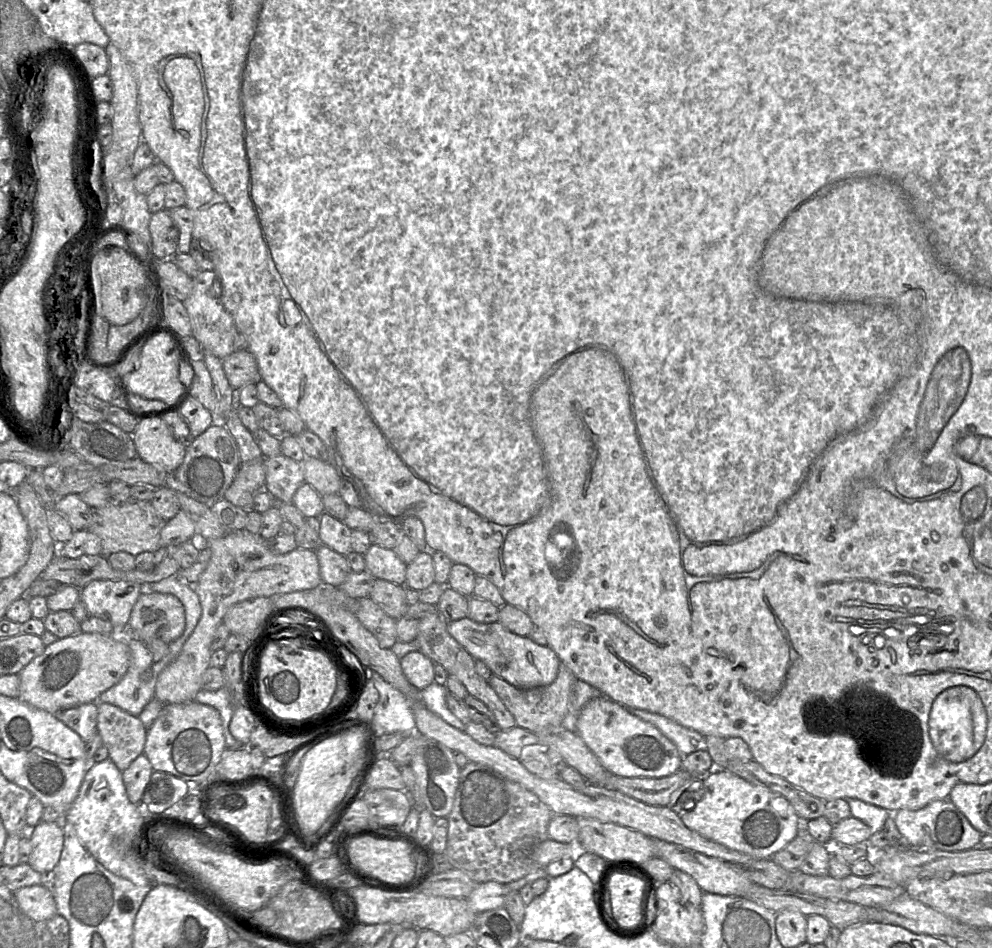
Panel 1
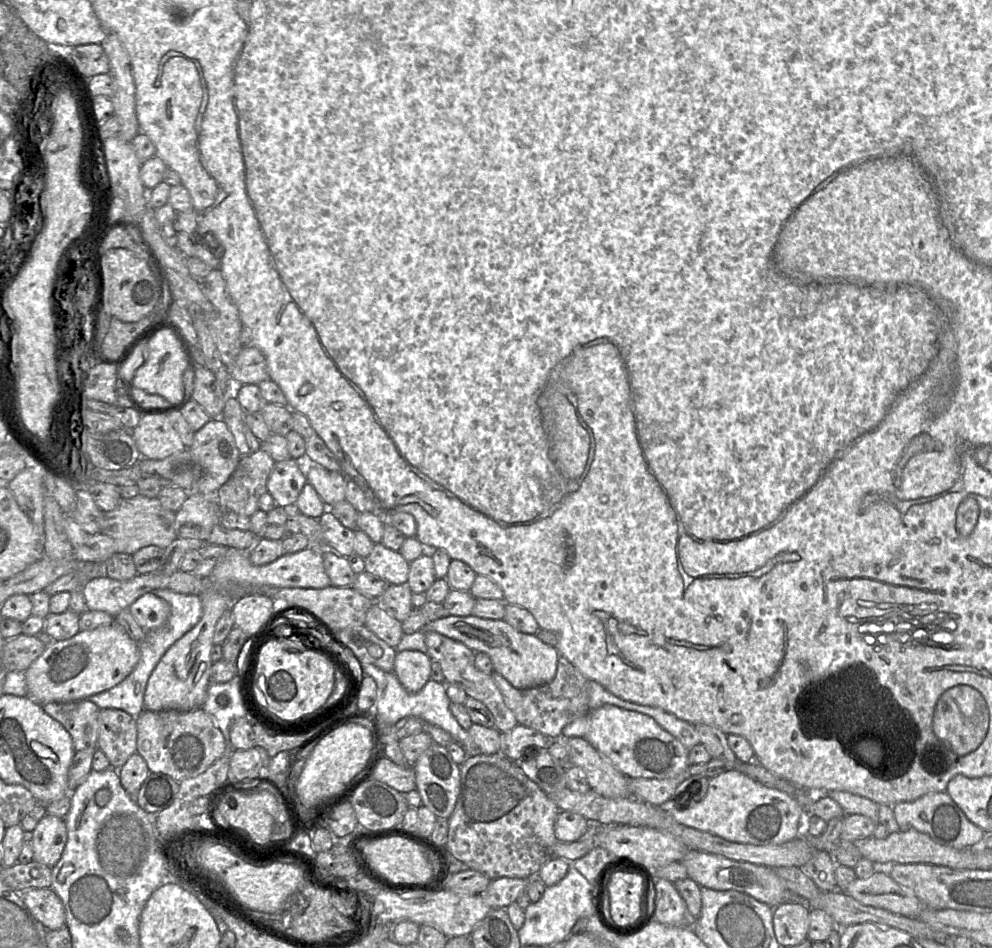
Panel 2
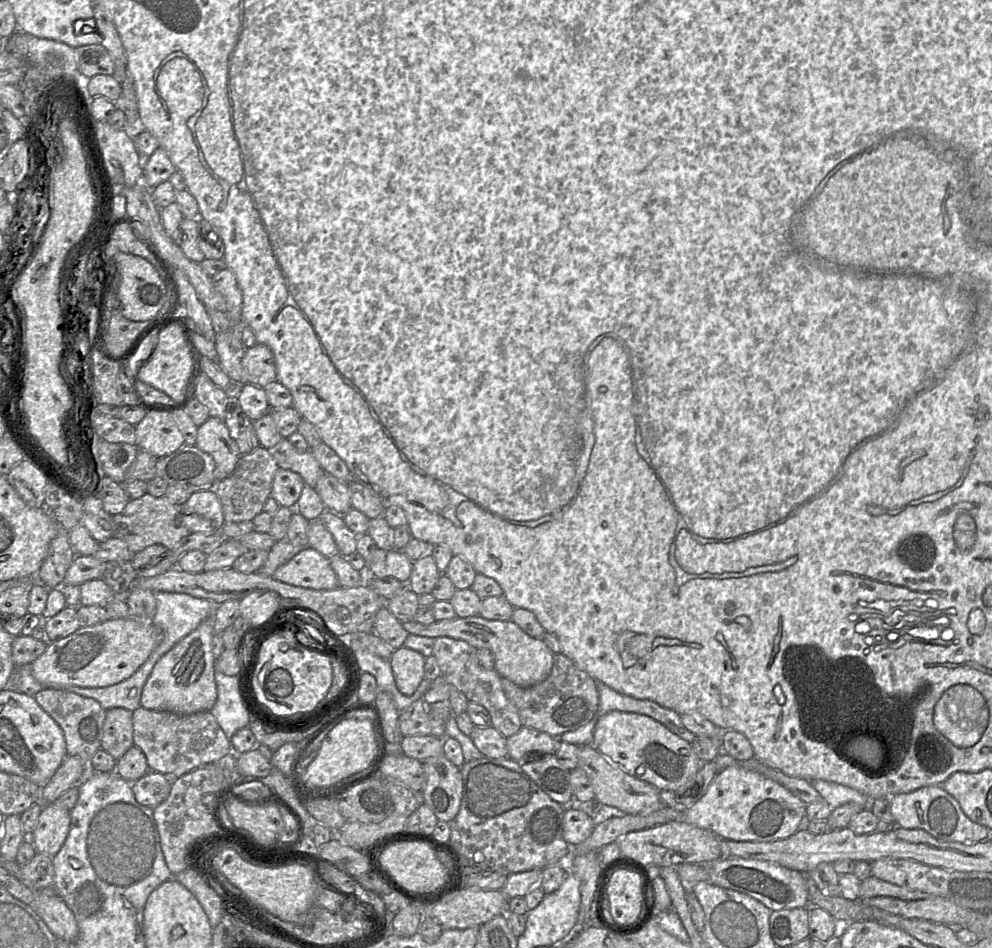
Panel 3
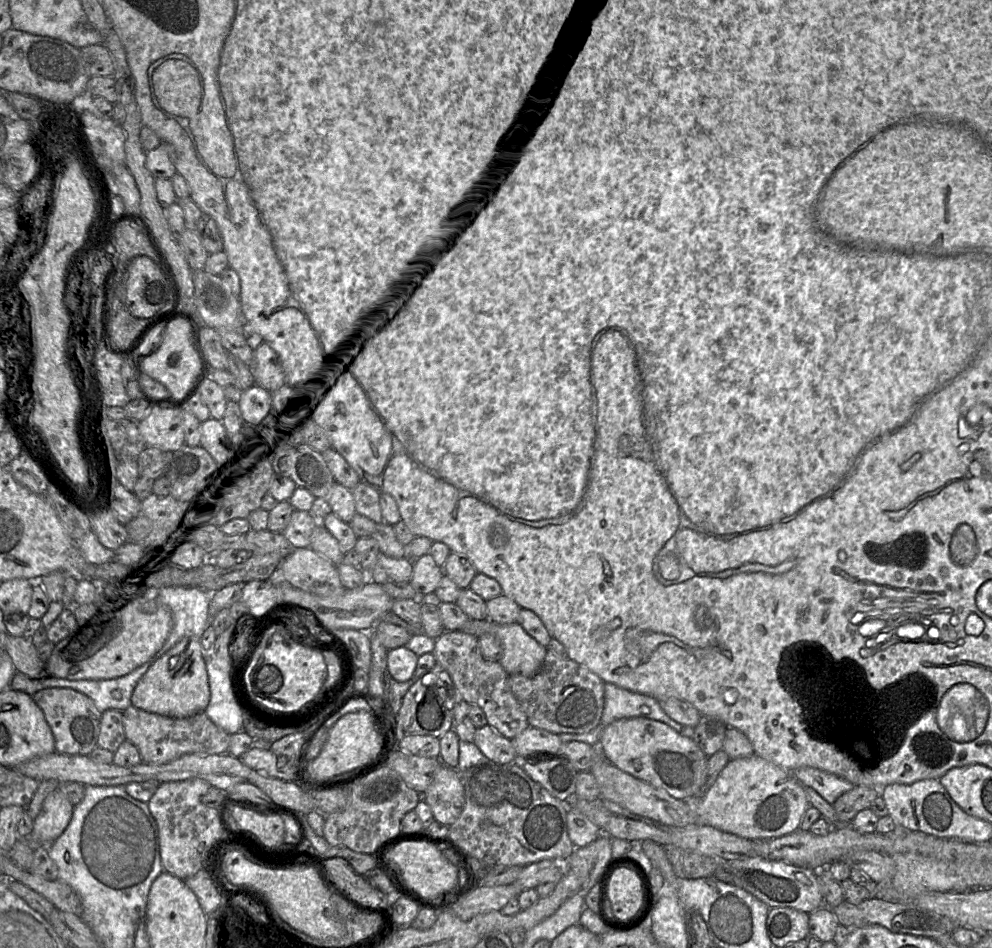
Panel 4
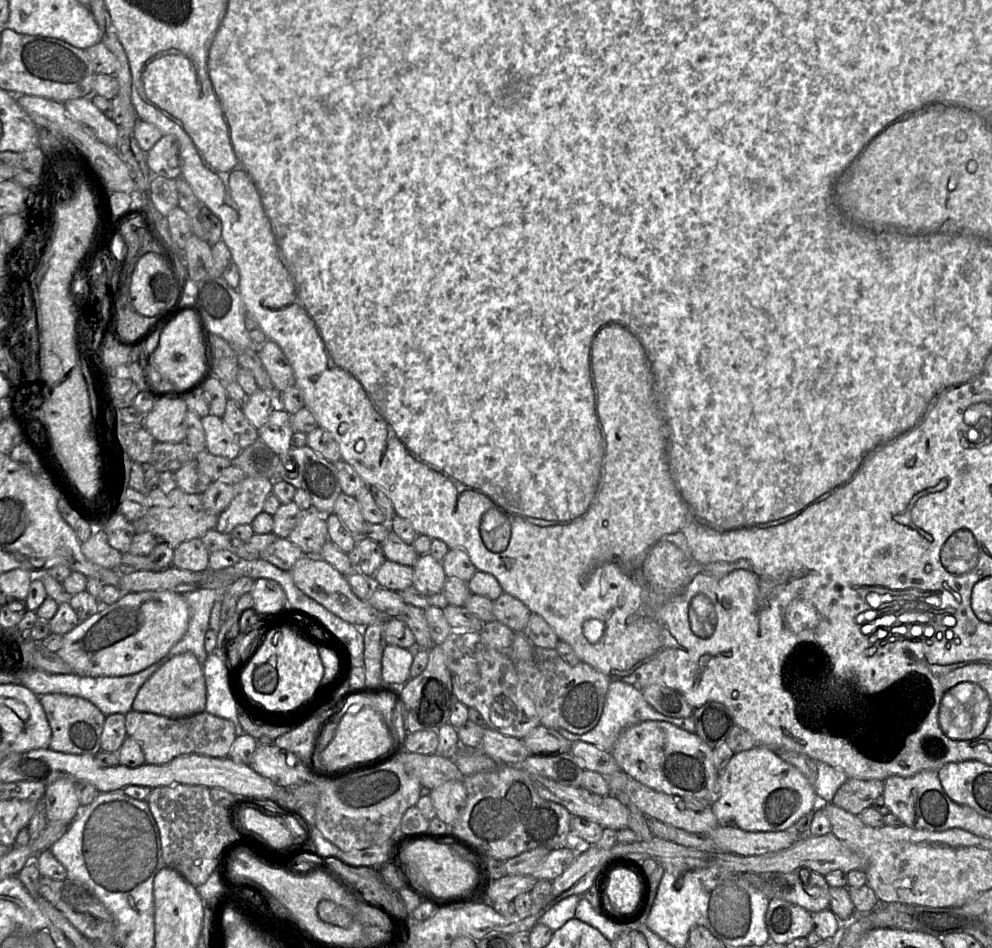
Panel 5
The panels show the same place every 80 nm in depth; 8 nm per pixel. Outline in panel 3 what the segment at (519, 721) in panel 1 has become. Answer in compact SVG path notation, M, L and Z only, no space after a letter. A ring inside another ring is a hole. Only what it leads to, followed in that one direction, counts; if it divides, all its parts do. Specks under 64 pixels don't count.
M563 653L554 654L551 672L541 683L520 687L506 678L501 678L501 683L505 694L518 710L522 726L546 732L553 737L560 737L565 732L584 726L595 717L598 710L596 680Z

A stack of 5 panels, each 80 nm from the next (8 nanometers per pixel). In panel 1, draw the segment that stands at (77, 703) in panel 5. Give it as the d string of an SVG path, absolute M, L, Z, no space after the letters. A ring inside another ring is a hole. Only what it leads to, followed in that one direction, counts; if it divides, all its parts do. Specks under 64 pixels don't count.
M90 702L52 714L87 742L97 733L97 713L97 704Z

